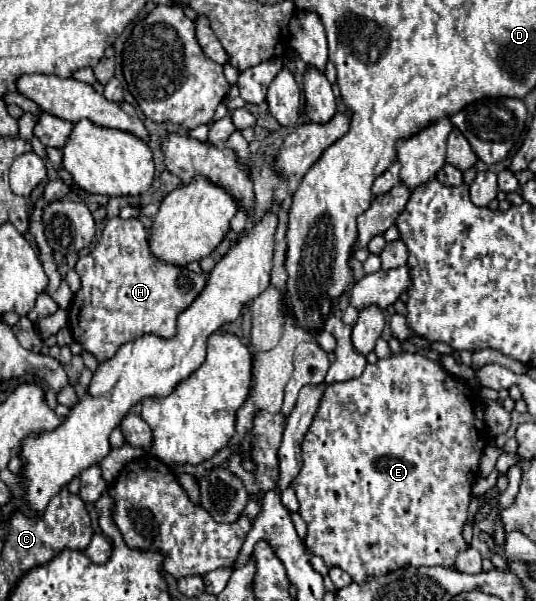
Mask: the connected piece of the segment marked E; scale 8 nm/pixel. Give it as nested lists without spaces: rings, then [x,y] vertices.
[[[402,353],[402,355],[392,355],[388,359],[378,359],[374,365],[366,365],[364,373],[356,379],[348,379],[342,383],[332,383],[326,387],[318,417],[314,417],[308,433],[304,435],[302,441],[302,469],[290,483],[292,489],[296,491],[300,509],[298,513],[308,525],[306,533],[306,547],[312,555],[318,555],[324,559],[326,567],[340,567],[346,571],[352,581],[364,583],[366,577],[380,577],[390,571],[402,569],[402,567],[454,567],[456,555],[470,545],[462,537],[462,527],[468,519],[468,503],[472,499],[472,483],[478,477],[478,465],[480,465],[480,455],[484,447],[488,445],[488,433],[486,433],[486,423],[484,423],[484,401],[464,383],[456,381],[452,375],[448,375],[438,363],[422,357],[422,355],[412,355],[412,353]]]

